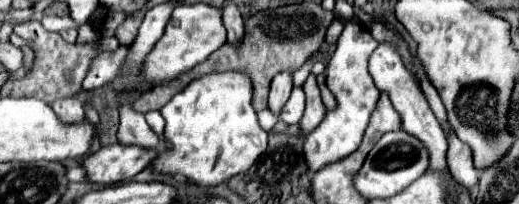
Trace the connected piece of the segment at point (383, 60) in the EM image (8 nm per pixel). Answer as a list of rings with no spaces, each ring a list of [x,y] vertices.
[[[379,43],[377,49],[373,51],[371,59],[369,59],[369,73],[377,85],[379,91],[385,91],[395,107],[395,111],[401,117],[401,129],[405,129],[407,133],[413,133],[413,137],[417,137],[419,141],[425,141],[425,145],[429,145],[429,153],[431,153],[431,169],[433,171],[445,171],[447,161],[445,161],[445,153],[447,153],[447,139],[445,133],[439,127],[437,117],[433,115],[427,99],[421,93],[419,83],[415,81],[415,77],[409,73],[409,69],[405,67],[397,47],[393,43]]]

